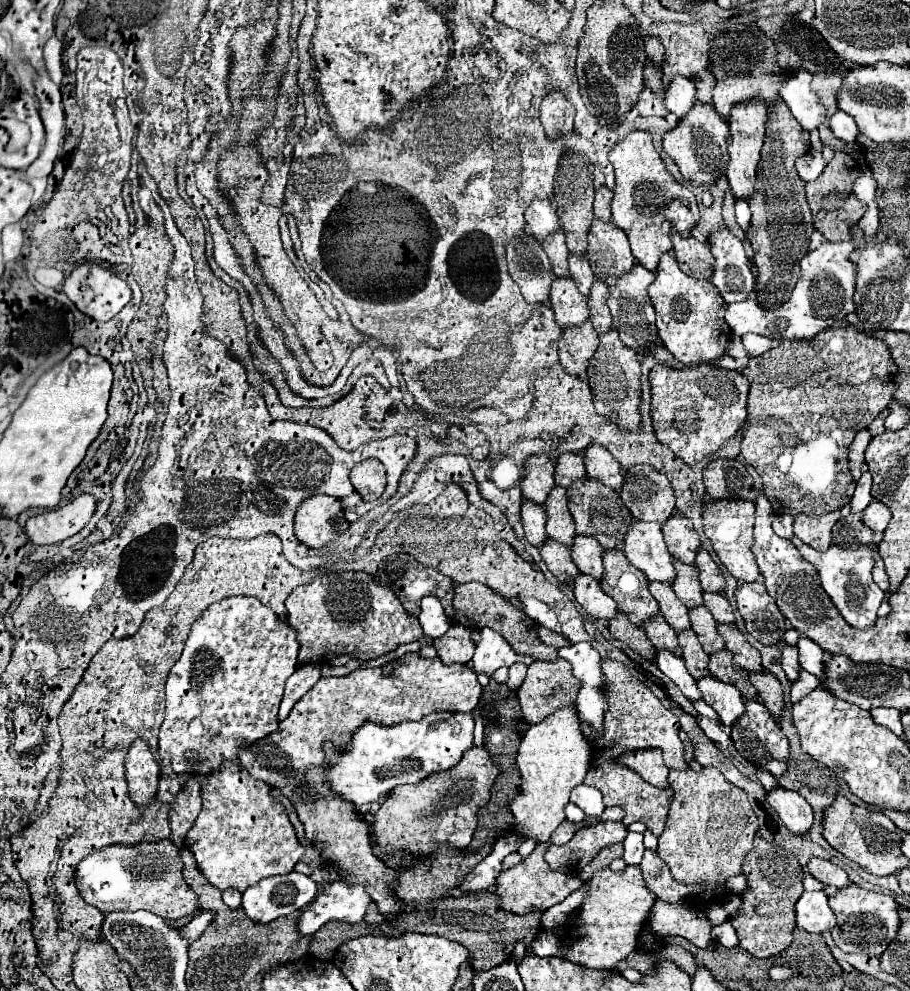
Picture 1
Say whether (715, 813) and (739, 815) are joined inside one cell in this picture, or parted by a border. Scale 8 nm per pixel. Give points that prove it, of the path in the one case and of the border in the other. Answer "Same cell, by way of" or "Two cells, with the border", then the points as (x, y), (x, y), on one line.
Same cell, by way of (727, 813)

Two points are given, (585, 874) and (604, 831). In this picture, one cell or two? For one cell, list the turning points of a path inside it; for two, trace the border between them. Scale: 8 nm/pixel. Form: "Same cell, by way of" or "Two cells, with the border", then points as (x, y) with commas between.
Two cells, with the border (578, 875), (583, 870), (583, 868), (585, 868), (585, 866), (587, 866), (602, 849), (611, 848), (611, 846), (616, 843), (623, 843)

